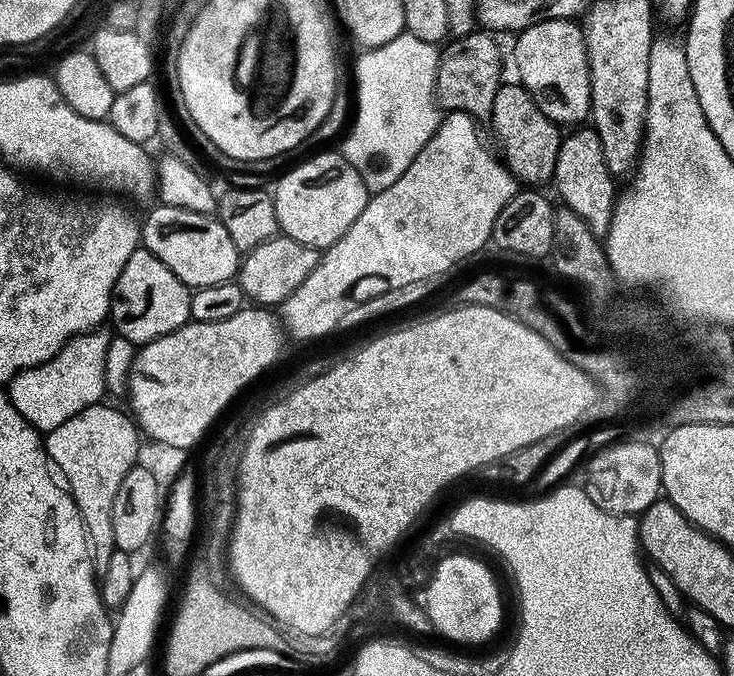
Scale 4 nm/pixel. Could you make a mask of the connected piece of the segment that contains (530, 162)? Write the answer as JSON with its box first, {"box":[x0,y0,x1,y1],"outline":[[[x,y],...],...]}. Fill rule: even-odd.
{"box":[490,82,562,186],"outline":[[[519,82],[501,83],[498,94],[494,94],[494,114],[490,124],[500,139],[502,159],[517,181],[524,186],[544,186],[556,175],[558,150],[562,139],[561,125],[554,123],[538,106],[536,99]]]}

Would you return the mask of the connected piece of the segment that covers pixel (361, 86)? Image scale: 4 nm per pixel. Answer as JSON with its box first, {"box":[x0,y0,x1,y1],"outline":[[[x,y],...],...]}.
{"box":[342,30,442,194],"outline":[[[405,30],[398,38],[359,54],[361,56],[356,60],[356,100],[360,105],[357,108],[355,105],[354,119],[343,137],[345,140],[342,154],[350,162],[350,166],[358,170],[369,193],[375,194],[386,190],[386,186],[394,186],[394,182],[398,182],[398,178],[406,174],[406,166],[414,162],[422,146],[426,146],[426,142],[430,142],[430,138],[436,133],[442,119],[441,109],[436,102],[436,75],[440,65],[440,52],[437,45],[422,42],[422,38]]]}

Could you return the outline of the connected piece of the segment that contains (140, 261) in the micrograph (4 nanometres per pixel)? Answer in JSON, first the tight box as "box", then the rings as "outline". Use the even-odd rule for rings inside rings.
{"box":[110,247,192,346],"outline":[[[139,247],[130,254],[126,266],[122,266],[122,274],[118,274],[118,282],[112,291],[112,310],[110,313],[110,324],[113,324],[115,335],[126,338],[134,346],[149,344],[152,340],[162,338],[166,334],[178,331],[183,324],[190,320],[190,298],[192,292],[168,267],[162,266],[154,254],[146,247]]]}

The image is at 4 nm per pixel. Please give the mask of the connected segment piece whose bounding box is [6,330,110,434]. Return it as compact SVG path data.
M104 330L85 332L83 336L76 336L66 342L66 346L62 346L54 358L19 372L6 385L14 410L18 410L18 414L22 414L30 426L47 434L62 426L62 422L74 418L78 410L86 410L86 406L101 403L106 396L104 379L109 339L109 333L104 333Z

